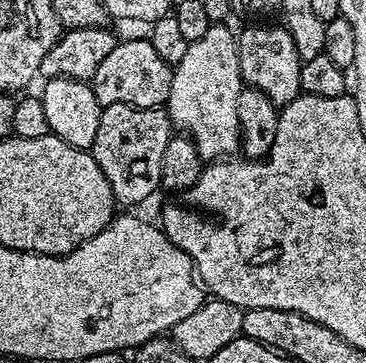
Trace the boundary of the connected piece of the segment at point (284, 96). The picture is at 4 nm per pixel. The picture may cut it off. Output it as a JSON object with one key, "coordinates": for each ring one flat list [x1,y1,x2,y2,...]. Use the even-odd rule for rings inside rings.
{"coordinates":[[284,26,278,28,246,28,237,33,238,57,245,87,255,88,272,103,285,106,303,95,300,86,302,59,292,42,292,34]]}

